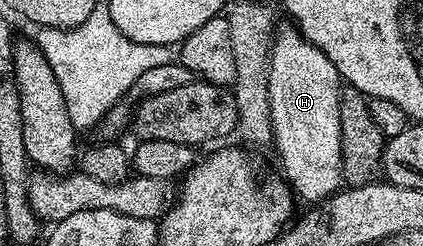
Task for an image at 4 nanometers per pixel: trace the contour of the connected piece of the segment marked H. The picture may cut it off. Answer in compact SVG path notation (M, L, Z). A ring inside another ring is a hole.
M293 25L273 35L270 63L266 67L270 120L274 129L273 149L278 149L285 181L291 191L306 204L317 204L343 185L342 137L338 69L320 48L307 41Z

